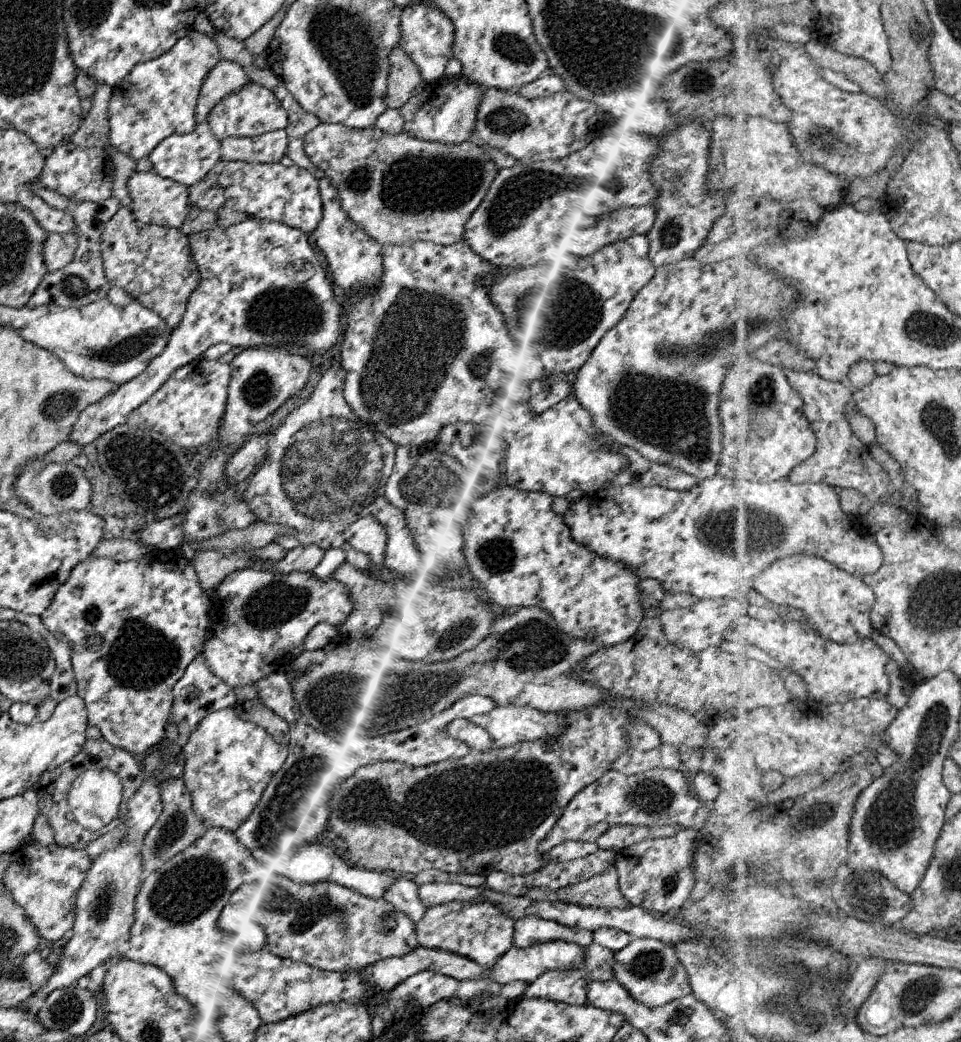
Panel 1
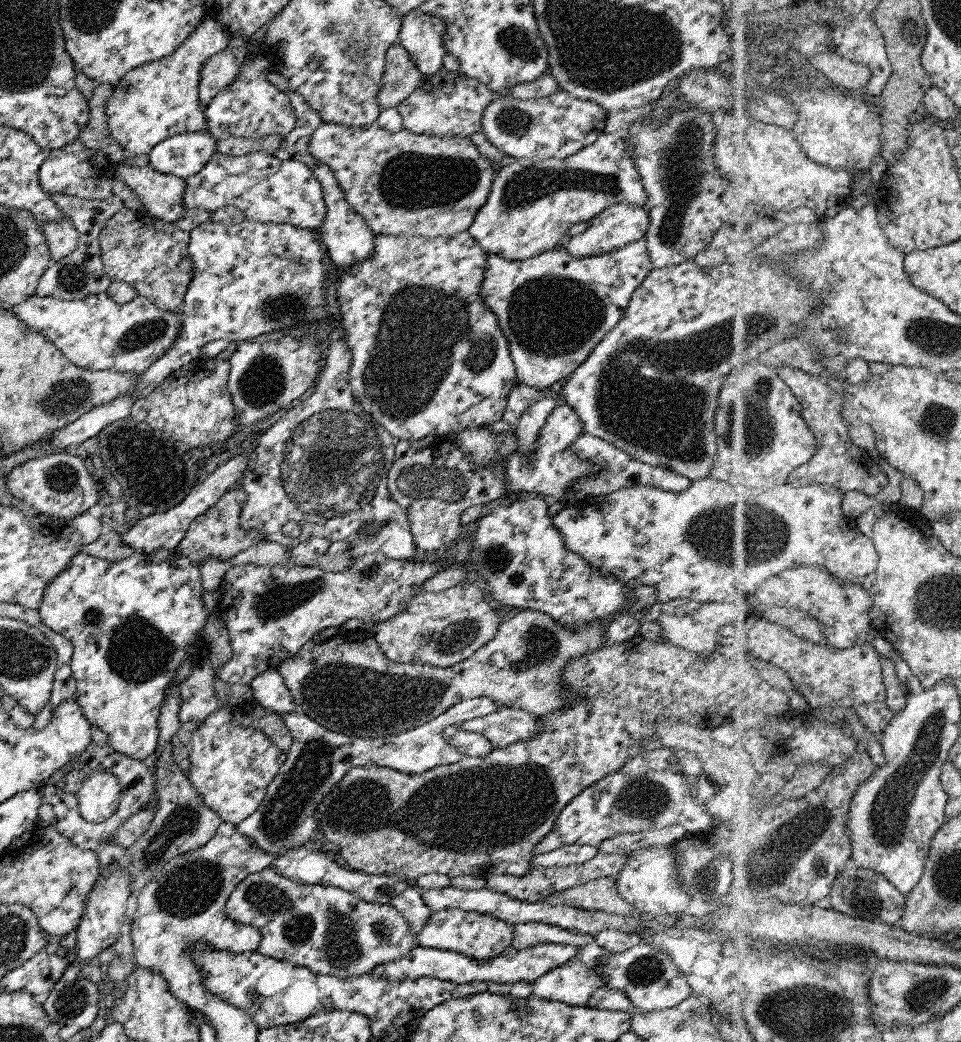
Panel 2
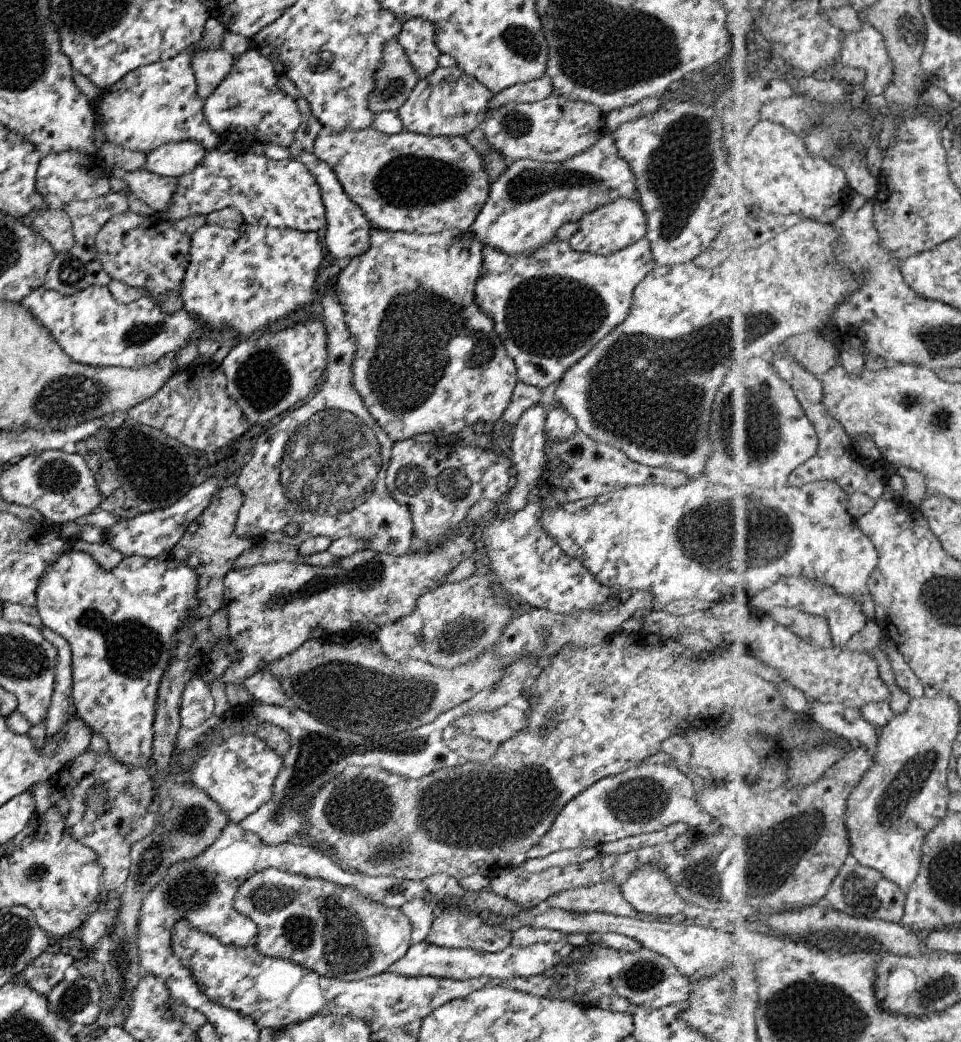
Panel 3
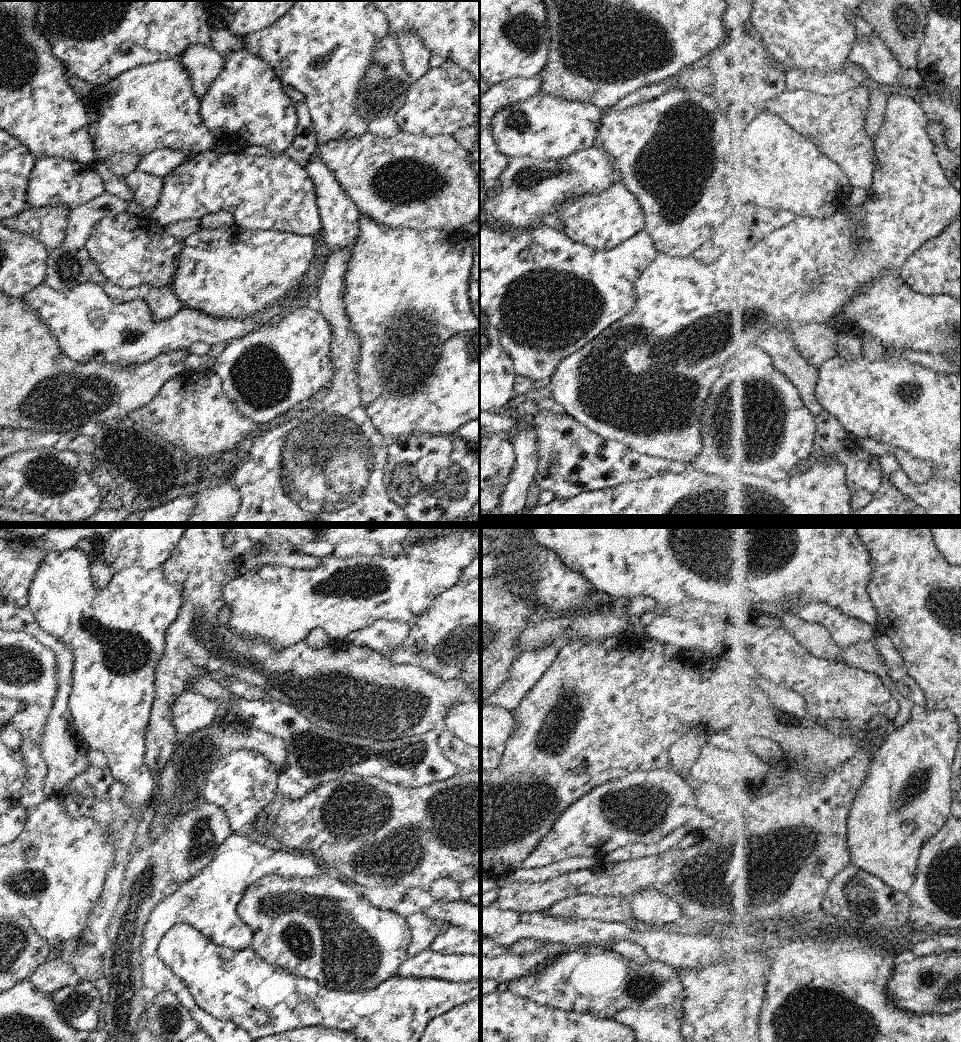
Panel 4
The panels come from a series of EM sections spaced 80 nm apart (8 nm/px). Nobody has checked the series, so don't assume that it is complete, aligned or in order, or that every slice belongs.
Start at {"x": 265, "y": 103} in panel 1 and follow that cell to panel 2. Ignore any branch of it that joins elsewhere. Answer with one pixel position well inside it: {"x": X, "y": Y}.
{"x": 250, "y": 107}

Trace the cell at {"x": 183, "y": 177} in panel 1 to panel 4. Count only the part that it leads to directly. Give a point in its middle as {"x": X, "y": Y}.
{"x": 162, "y": 161}

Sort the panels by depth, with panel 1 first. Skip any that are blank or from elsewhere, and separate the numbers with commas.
1, 2, 3, 4

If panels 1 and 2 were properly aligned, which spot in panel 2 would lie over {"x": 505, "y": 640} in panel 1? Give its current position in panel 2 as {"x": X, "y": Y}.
{"x": 503, "y": 644}

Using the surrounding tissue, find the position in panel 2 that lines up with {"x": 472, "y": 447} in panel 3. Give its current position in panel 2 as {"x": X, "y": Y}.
{"x": 472, "y": 447}

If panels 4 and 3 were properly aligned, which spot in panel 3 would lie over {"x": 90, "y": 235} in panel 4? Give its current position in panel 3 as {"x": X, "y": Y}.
{"x": 93, "y": 234}

